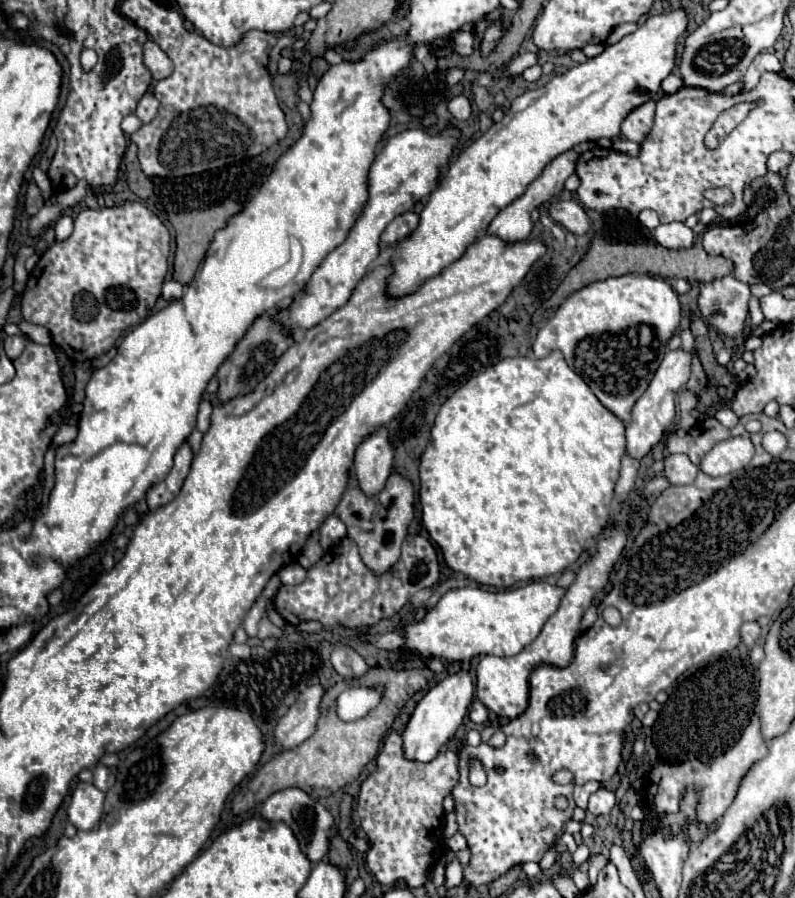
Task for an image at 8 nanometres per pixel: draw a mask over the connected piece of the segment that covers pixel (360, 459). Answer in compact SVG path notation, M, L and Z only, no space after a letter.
M381 427L373 435L369 435L355 451L353 475L357 479L359 489L367 497L375 497L383 491L387 477L391 475L393 465L393 449L387 441L387 429Z

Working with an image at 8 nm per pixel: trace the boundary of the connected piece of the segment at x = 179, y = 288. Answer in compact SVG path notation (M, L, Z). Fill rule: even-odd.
M171 279L171 281L167 281L165 285L163 285L163 293L161 293L165 299L179 299L179 297L183 297L183 285L179 283L179 281L175 281L175 279Z

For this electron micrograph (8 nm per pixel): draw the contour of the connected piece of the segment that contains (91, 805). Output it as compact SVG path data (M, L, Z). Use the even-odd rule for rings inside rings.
M79 781L73 795L71 795L71 805L67 809L69 821L83 831L93 829L103 813L103 801L105 793L95 789L93 783L83 783Z

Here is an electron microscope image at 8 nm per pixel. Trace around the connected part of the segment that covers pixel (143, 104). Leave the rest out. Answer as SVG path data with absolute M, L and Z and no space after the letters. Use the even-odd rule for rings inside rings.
M145 93L143 99L137 105L135 115L139 117L139 121L143 125L147 125L147 123L151 123L157 117L157 109L159 109L159 101L153 97L153 93Z

